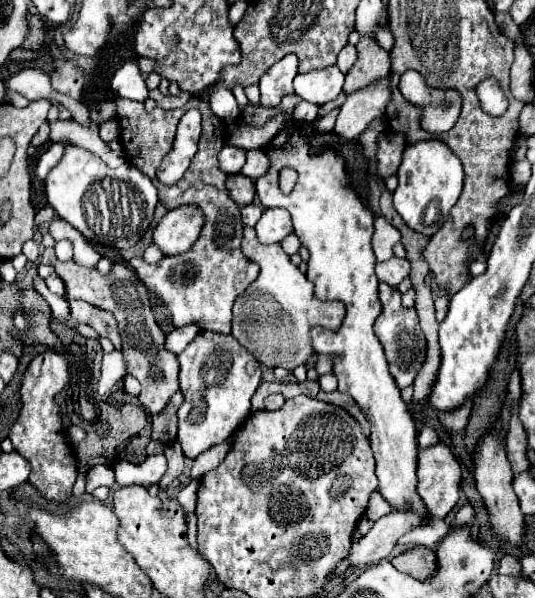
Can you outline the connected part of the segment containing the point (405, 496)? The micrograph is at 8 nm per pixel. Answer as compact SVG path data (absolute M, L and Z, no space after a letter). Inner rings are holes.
M287 94L283 96L281 104L275 108L263 108L261 104L247 104L237 118L237 124L241 126L255 126L261 128L265 126L269 120L273 120L279 114L287 114L289 118L285 120L285 124L281 126L281 130L269 140L265 154L271 162L269 170L259 176L255 180L255 190L257 196L261 200L261 204L265 208L285 208L289 210L291 218L293 218L293 228L295 234L299 236L301 244L309 250L311 258L309 258L309 268L307 268L307 278L315 284L315 298L317 300L341 300L347 306L347 316L343 320L343 326L337 332L331 332L327 328L315 326L311 328L311 348L315 354L333 354L333 374L339 380L339 390L349 394L351 398L355 398L355 402L359 404L359 408L363 410L365 418L371 424L371 448L375 454L375 462L377 462L377 478L379 478L379 494L389 502L391 508L395 510L413 510L417 512L423 520L429 518L429 510L425 508L423 500L419 498L415 484L417 484L417 456L419 456L419 444L417 444L417 424L413 422L413 416L407 408L407 404L401 400L399 388L395 386L393 376L389 374L387 368L387 360L383 354L383 346L379 344L375 332L373 332L373 322L375 318L381 314L381 302L379 302L379 280L375 276L375 254L371 248L371 236L373 236L373 222L375 216L373 212L365 206L365 202L361 200L361 196L357 194L357 190L351 184L351 176L347 172L347 160L337 152L337 150L323 150L321 154L311 154L311 144L309 138L295 126L293 120L293 110L295 106L301 102L301 98L297 94ZM283 168L291 168L297 172L297 184L289 194L283 194L277 186L277 178L279 172Z

